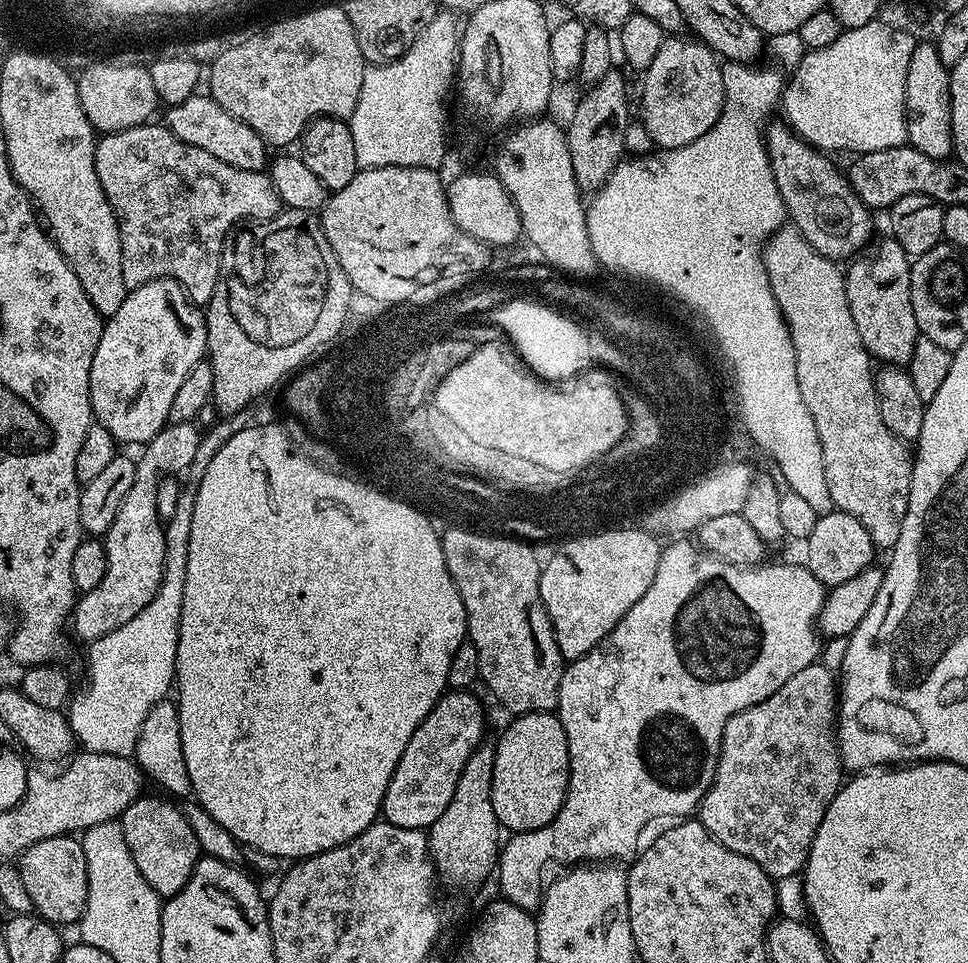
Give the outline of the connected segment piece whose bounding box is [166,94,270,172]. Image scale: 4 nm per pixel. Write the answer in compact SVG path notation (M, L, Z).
M197 94L186 98L186 102L178 102L167 109L166 127L182 142L190 142L190 146L198 146L198 150L206 150L206 154L214 154L221 162L230 166L238 166L238 170L263 172L270 160L270 148L257 132L250 130L246 122L234 118L211 95Z

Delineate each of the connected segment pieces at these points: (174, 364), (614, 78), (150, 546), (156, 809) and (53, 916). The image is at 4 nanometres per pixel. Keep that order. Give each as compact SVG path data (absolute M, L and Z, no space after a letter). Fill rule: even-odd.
M151 280L131 289L117 312L104 320L102 338L94 350L90 398L95 423L110 430L117 445L147 444L168 423L174 394L207 351L205 313L189 300L177 280Z
M613 70L587 91L577 102L572 112L572 121L566 124L566 135L570 146L570 162L574 162L576 185L581 193L592 194L608 181L608 175L625 155L624 143L628 140L628 90L624 86L623 74Z
M136 470L134 482L130 490L126 490L126 498L122 498L122 506L118 506L118 514L102 540L106 550L106 575L102 577L102 582L98 582L98 586L94 586L94 590L83 593L72 609L70 628L71 631L76 631L78 639L85 642L100 640L103 635L110 634L120 626L126 626L126 622L130 622L134 614L149 606L154 594L158 594L164 577L164 555L168 549L164 542L165 525L158 514L157 495L160 479L157 472L152 470Z
M141 794L120 817L120 825L126 834L126 846L130 846L130 854L134 854L134 862L138 862L138 870L142 870L142 878L150 882L150 886L161 898L178 894L182 886L192 876L197 862L202 859L200 843L179 807L175 808L171 799L160 796Z
M75 835L42 838L42 842L34 842L34 846L27 848L19 857L18 867L22 878L22 886L26 886L26 894L30 894L33 909L44 919L49 920L51 924L65 926L64 924L75 925L83 918L86 910L86 898L88 897L86 854Z

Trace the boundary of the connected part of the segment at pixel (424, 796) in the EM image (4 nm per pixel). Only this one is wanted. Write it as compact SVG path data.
M468 690L445 691L434 710L430 710L418 730L414 730L410 742L406 742L406 750L402 750L402 758L384 795L382 816L387 823L427 830L442 810L450 806L466 758L470 758L485 739L484 708L472 694Z

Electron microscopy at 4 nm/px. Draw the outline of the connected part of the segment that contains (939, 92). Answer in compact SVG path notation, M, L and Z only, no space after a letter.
M917 43L910 56L910 70L906 70L906 98L904 117L908 131L907 143L922 150L935 160L947 160L952 150L952 99L950 98L950 69L938 58L935 43Z

